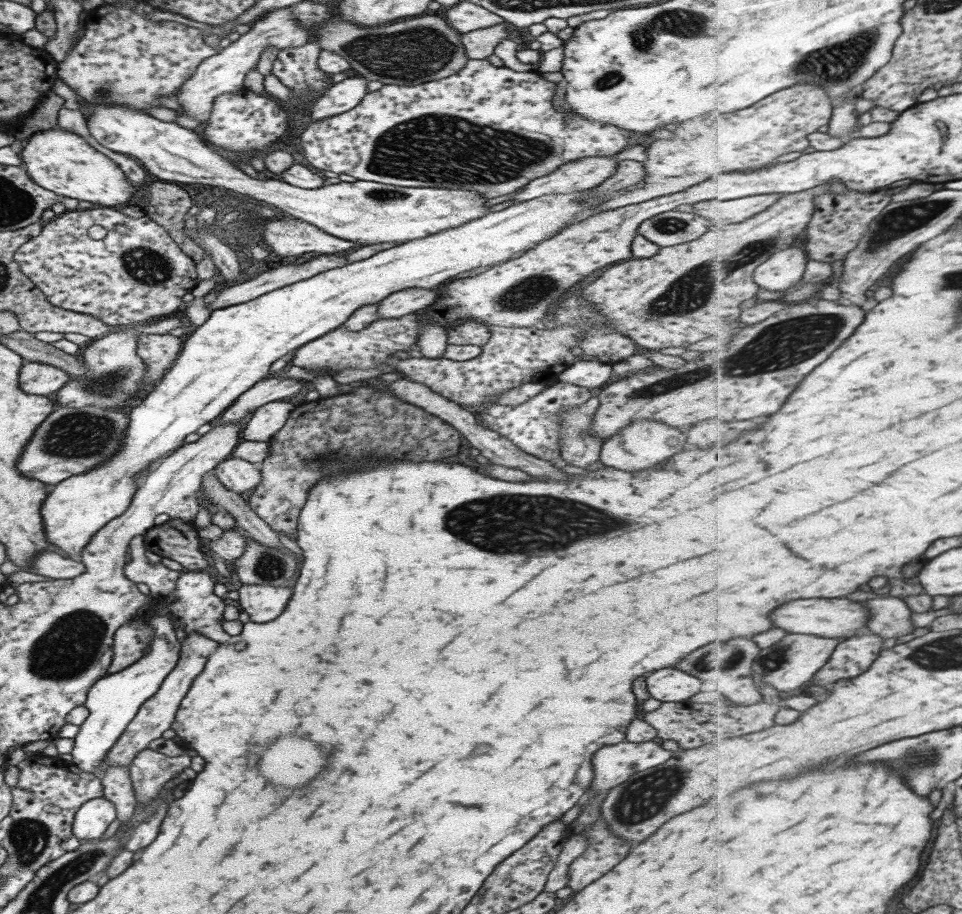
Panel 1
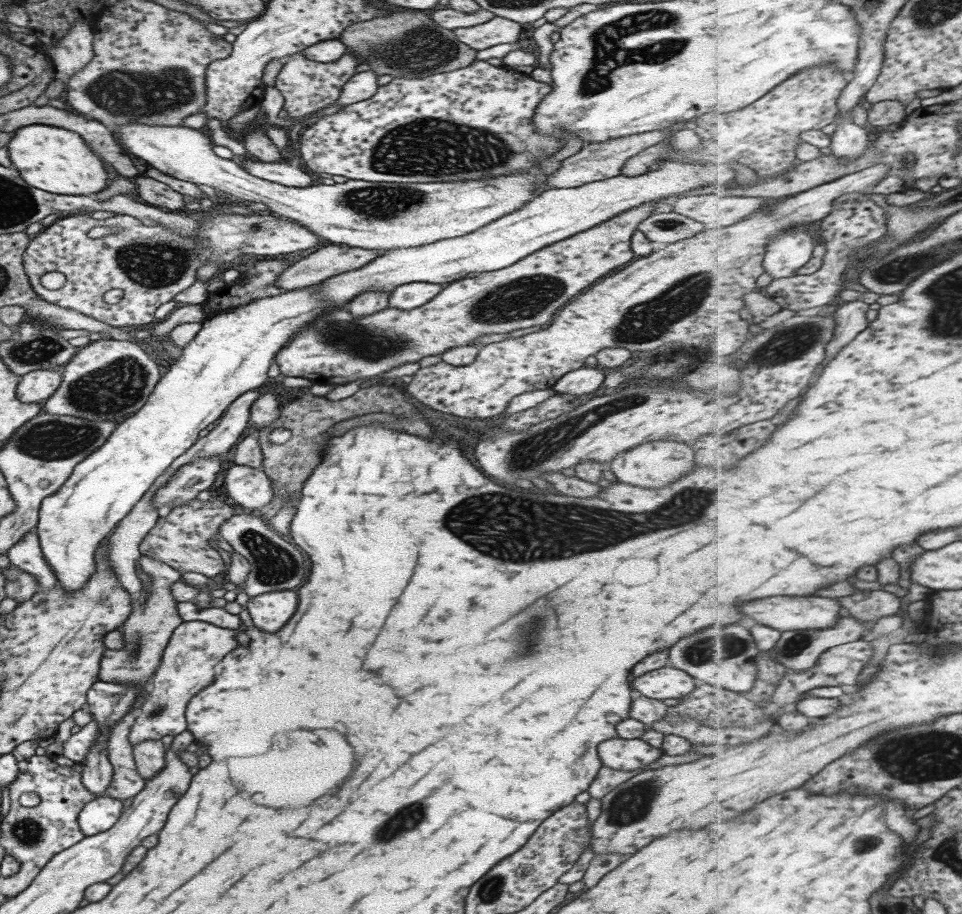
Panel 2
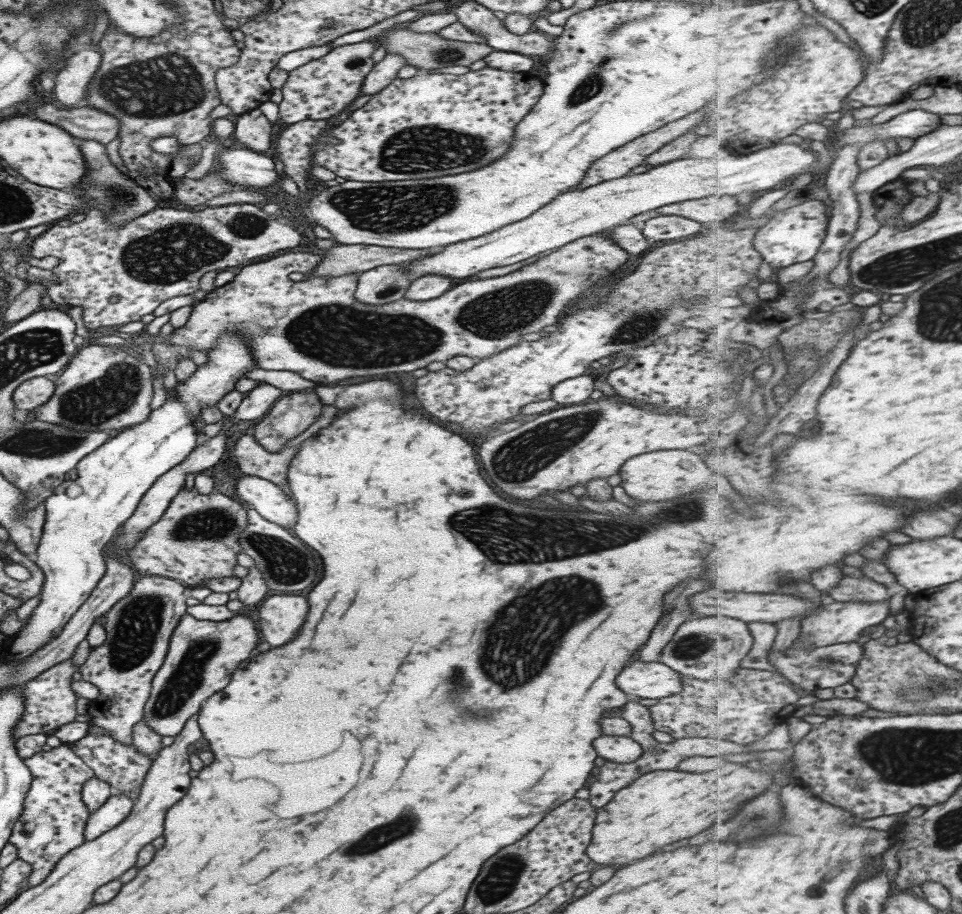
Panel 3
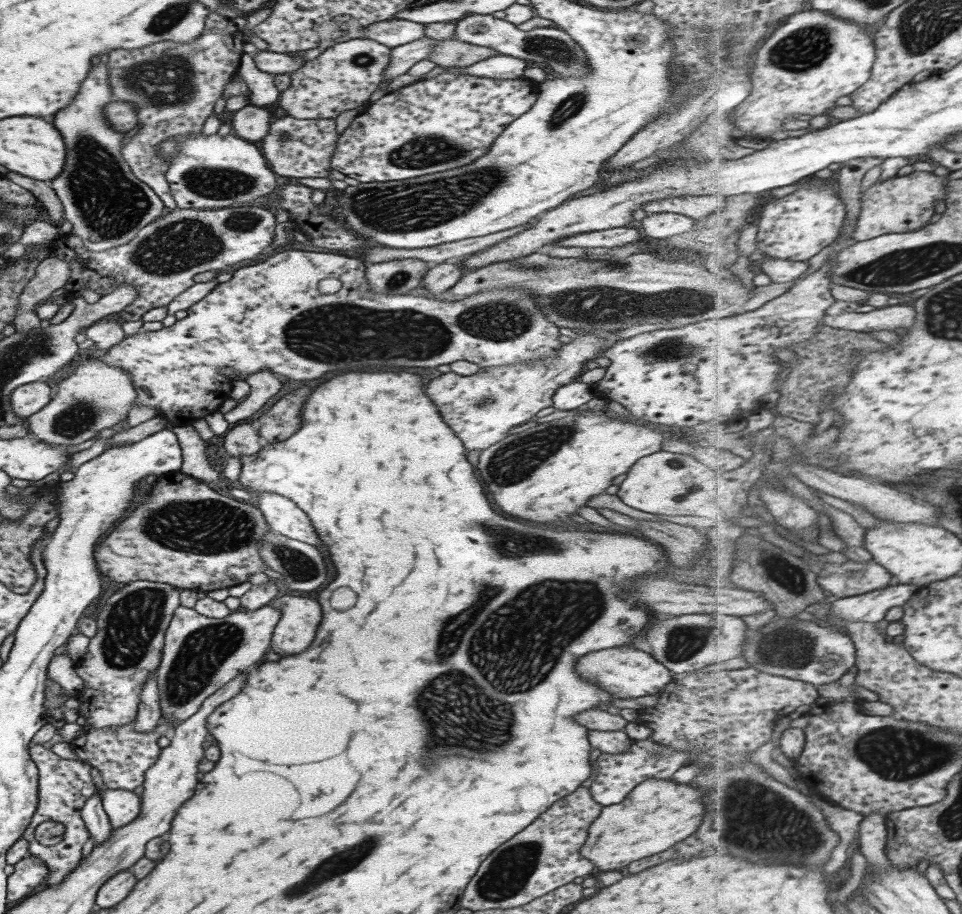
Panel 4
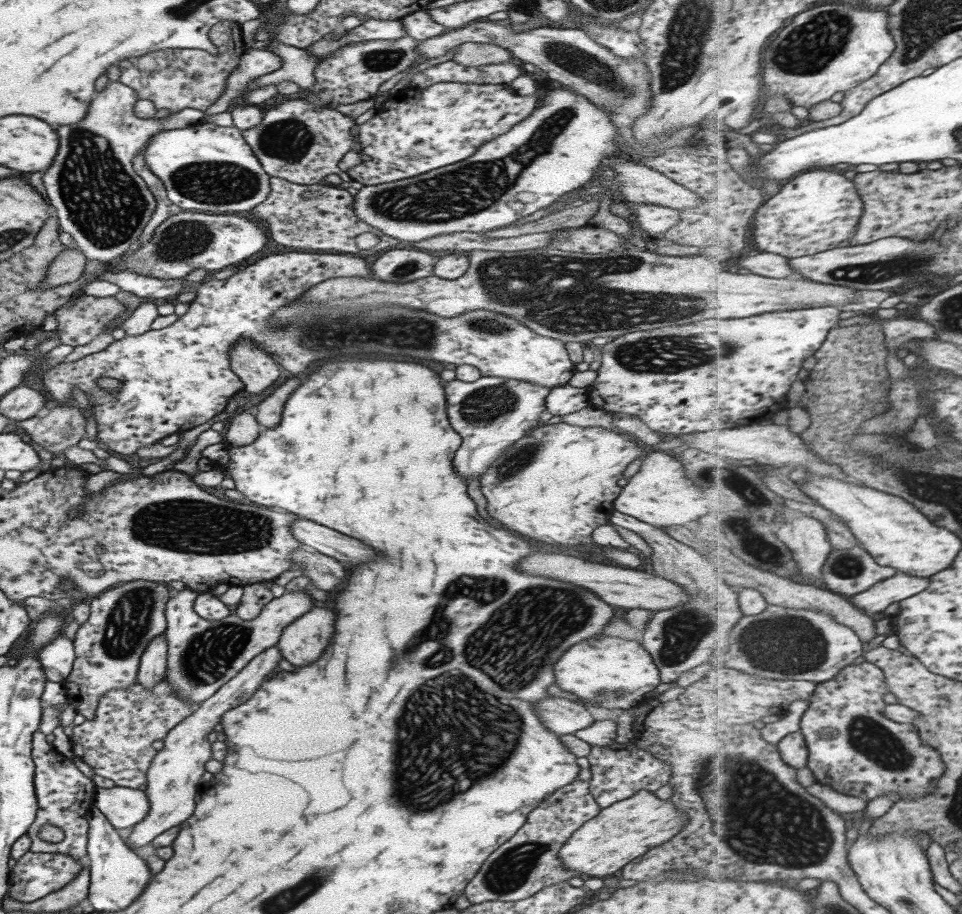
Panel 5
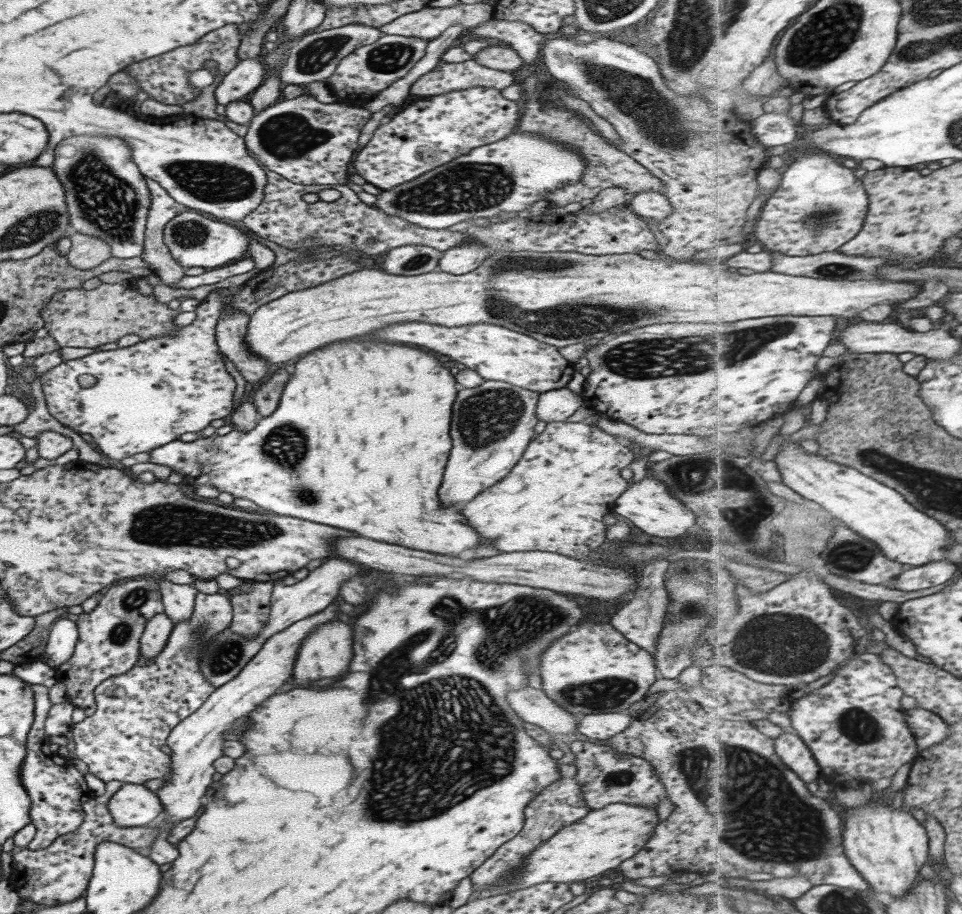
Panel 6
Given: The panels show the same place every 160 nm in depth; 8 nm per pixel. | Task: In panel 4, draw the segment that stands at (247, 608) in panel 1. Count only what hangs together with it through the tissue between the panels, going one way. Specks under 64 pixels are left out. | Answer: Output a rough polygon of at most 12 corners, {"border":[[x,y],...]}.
{"border":[[282,591],[269,650],[303,652],[321,620],[315,599]]}

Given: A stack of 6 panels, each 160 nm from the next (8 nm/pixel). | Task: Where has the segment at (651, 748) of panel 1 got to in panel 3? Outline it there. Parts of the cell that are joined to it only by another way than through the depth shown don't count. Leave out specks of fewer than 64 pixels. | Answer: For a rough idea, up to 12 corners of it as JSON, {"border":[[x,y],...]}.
{"border":[[601,735],[594,751],[605,761],[633,763],[641,747],[631,736]]}

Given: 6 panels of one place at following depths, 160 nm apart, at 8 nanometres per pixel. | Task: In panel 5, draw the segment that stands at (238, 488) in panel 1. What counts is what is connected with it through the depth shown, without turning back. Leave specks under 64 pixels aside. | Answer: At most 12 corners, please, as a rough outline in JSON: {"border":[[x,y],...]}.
{"border":[[296,515],[293,538],[335,561],[375,560],[360,540]]}

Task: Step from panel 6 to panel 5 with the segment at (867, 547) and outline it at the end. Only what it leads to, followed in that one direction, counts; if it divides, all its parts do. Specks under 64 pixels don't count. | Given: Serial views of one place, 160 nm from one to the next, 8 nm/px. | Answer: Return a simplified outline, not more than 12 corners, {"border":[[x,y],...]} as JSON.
{"border":[[861,544],[833,549],[821,585],[855,597],[895,577]]}

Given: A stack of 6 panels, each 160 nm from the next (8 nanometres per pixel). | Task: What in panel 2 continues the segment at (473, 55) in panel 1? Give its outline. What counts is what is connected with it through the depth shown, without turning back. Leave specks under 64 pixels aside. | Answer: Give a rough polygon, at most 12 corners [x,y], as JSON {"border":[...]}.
{"border":[[494,16],[483,24],[454,28],[475,52],[514,43],[523,26]]}

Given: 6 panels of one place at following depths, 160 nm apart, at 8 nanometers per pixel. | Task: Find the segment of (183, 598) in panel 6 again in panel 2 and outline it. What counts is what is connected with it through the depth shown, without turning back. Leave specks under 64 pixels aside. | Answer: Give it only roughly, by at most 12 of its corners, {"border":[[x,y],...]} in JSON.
{"border":[[181,622],[128,732],[130,745],[186,729],[238,630]]}

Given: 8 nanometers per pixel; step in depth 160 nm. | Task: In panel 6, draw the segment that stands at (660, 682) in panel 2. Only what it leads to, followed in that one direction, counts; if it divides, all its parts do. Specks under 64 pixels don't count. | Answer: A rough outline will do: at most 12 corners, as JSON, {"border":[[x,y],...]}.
{"border":[[609,623],[541,654],[547,699],[618,713],[647,696],[653,657]]}

